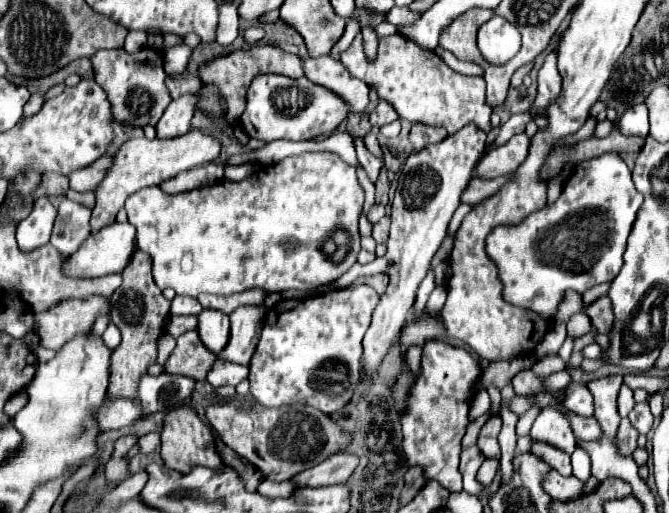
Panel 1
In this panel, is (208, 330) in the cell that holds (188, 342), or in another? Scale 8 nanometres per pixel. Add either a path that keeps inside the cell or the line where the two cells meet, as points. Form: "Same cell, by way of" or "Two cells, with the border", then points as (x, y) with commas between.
Two cells, with the border (196, 330), (198, 331), (199, 337), (201, 338), (203, 345), (205, 345), (205, 347), (207, 347), (209, 351), (218, 354)

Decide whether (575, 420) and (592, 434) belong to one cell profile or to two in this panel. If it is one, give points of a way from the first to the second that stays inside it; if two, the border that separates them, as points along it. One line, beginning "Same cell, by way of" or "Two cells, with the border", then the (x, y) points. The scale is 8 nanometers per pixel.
Same cell, by way of (584, 433)

